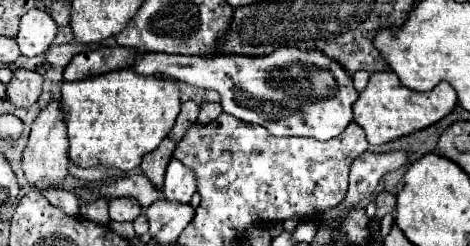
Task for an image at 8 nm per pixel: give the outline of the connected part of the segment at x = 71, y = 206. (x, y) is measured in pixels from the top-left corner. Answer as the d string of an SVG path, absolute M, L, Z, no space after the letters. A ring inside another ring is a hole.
M52 187L52 189L46 189L44 195L46 195L46 199L48 199L52 205L56 205L58 209L62 209L66 215L70 215L70 217L80 215L78 199L76 199L72 193L68 193L68 191L60 191L60 189Z

